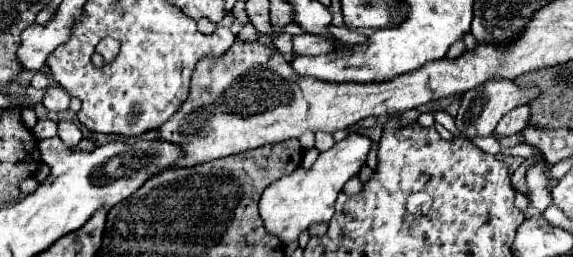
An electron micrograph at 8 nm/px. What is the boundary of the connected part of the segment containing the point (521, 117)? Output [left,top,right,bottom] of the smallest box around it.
[496,105,530,135]

